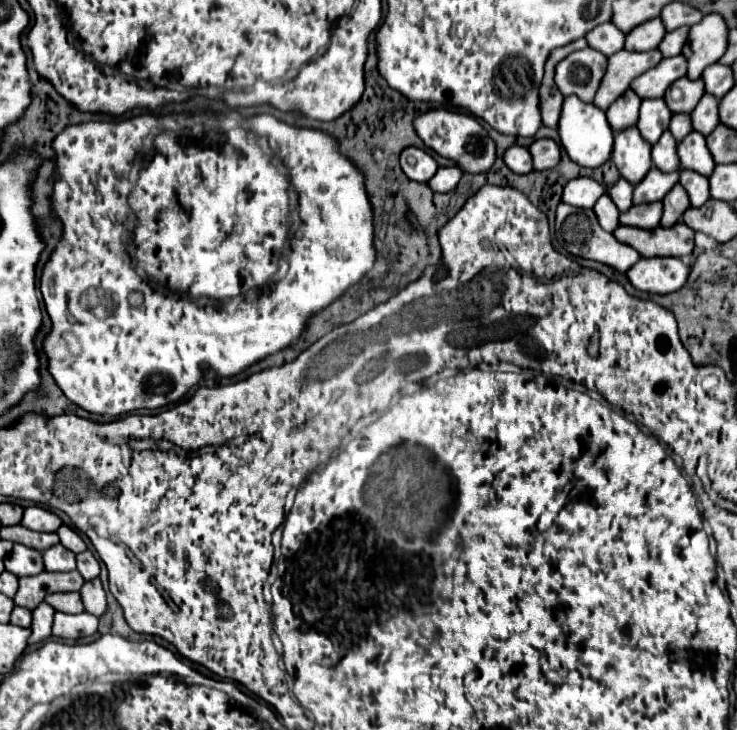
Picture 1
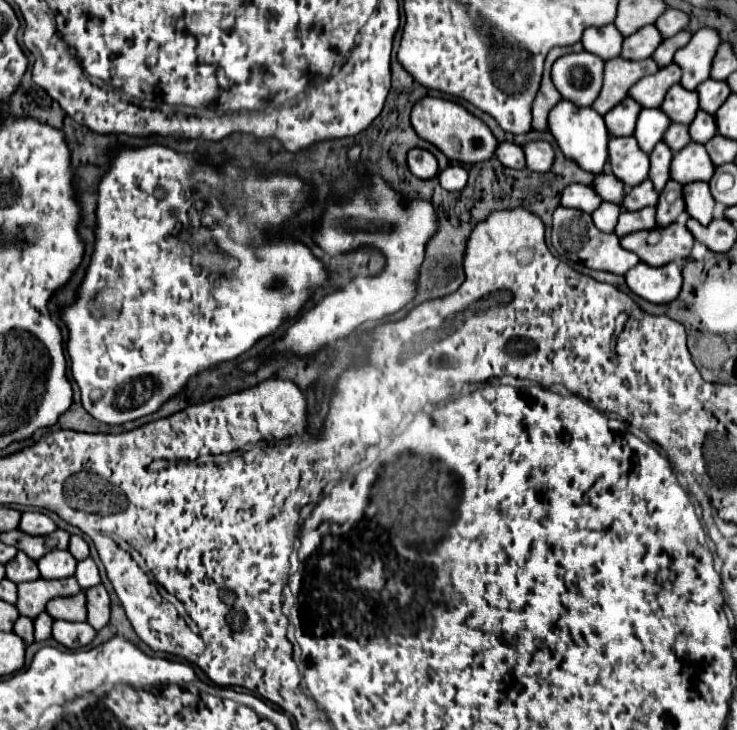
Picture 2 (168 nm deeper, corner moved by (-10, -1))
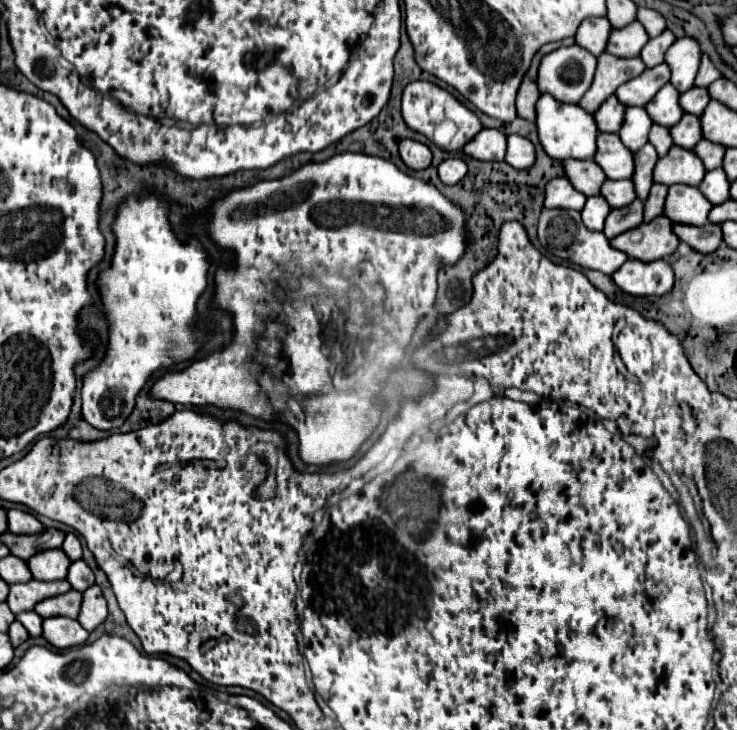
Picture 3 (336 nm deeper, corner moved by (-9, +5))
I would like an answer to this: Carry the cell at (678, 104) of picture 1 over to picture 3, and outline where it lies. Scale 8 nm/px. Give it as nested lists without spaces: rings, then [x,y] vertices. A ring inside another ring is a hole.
[[[667,83],[665,87],[661,87],[661,91],[645,105],[649,117],[655,123],[661,123],[663,127],[673,127],[675,123],[679,123],[679,119],[683,117],[683,109],[679,105],[679,91]]]

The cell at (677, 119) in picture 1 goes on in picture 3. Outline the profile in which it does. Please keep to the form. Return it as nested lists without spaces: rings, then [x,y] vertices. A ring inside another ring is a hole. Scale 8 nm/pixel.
[[[653,125],[651,133],[649,133],[649,143],[653,143],[653,147],[657,149],[659,157],[663,157],[673,147],[671,131],[667,127],[663,127],[663,125]]]

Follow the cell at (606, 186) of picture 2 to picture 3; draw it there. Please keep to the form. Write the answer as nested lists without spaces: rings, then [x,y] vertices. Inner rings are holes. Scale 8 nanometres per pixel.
[[[567,159],[563,161],[567,179],[577,187],[577,191],[585,193],[587,197],[591,195],[601,195],[601,185],[605,183],[605,173],[593,159],[577,161],[577,159]]]

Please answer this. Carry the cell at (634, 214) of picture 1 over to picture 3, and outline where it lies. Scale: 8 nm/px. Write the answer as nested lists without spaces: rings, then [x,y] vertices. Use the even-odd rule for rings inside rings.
[[[637,199],[633,201],[629,207],[621,207],[621,209],[613,209],[605,221],[605,229],[603,233],[613,239],[619,233],[625,233],[633,227],[639,227],[643,223],[643,203]]]

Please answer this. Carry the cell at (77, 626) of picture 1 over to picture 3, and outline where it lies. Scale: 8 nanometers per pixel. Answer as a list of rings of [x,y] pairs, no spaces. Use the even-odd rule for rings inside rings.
[[[49,617],[43,623],[43,637],[57,649],[67,649],[83,645],[89,637],[89,631],[81,627],[79,621],[69,617]]]

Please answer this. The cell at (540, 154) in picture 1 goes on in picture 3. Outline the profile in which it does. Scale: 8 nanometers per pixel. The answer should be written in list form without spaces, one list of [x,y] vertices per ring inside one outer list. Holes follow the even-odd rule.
[[[509,135],[507,137],[507,155],[505,161],[515,167],[515,169],[529,169],[533,167],[537,155],[535,155],[535,145],[521,135]]]

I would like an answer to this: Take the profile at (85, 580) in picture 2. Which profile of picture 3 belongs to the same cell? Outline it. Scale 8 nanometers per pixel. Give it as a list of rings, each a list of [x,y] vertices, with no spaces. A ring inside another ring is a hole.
[[[83,559],[71,563],[67,579],[69,579],[71,587],[77,589],[77,591],[85,591],[87,587],[91,587],[95,583],[95,575],[93,575],[93,571],[89,569],[89,565]]]

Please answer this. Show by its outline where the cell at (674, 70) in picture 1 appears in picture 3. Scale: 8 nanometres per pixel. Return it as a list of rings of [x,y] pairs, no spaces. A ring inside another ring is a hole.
[[[661,63],[653,69],[645,69],[639,77],[631,79],[629,83],[623,83],[615,91],[615,95],[617,95],[617,99],[621,99],[621,103],[625,103],[629,107],[631,105],[645,107],[669,79],[671,79],[671,71],[665,63]]]

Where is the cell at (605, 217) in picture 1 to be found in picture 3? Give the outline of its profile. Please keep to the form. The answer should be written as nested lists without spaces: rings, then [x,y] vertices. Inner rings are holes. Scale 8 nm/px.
[[[589,197],[583,211],[581,211],[583,223],[593,231],[603,231],[609,211],[611,211],[611,207],[603,197]]]

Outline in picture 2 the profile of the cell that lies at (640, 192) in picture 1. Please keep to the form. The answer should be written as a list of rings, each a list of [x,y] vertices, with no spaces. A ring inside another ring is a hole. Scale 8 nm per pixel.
[[[648,179],[636,187],[628,187],[624,193],[624,199],[622,199],[622,207],[626,211],[638,211],[648,205],[654,207],[656,203],[658,203],[658,193],[654,191],[654,187]]]

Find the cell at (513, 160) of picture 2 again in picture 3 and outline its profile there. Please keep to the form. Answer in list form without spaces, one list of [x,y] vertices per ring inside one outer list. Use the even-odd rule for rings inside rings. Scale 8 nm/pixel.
[[[483,129],[467,143],[463,151],[465,155],[481,161],[503,161],[507,151],[507,137],[497,129]]]

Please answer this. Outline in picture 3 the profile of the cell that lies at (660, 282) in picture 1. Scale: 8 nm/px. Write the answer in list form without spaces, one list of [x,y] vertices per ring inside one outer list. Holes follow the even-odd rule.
[[[629,259],[613,273],[613,281],[631,295],[661,297],[673,289],[675,275],[671,263],[665,259],[651,263]]]

